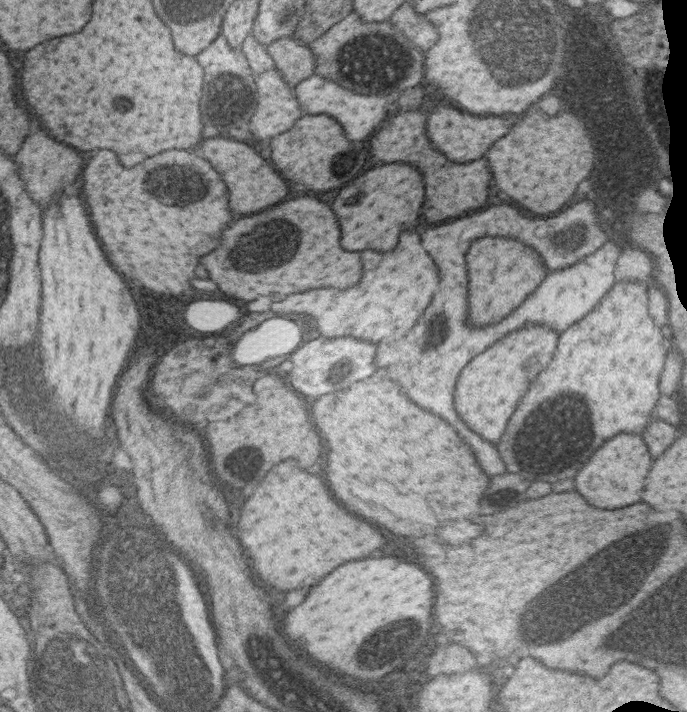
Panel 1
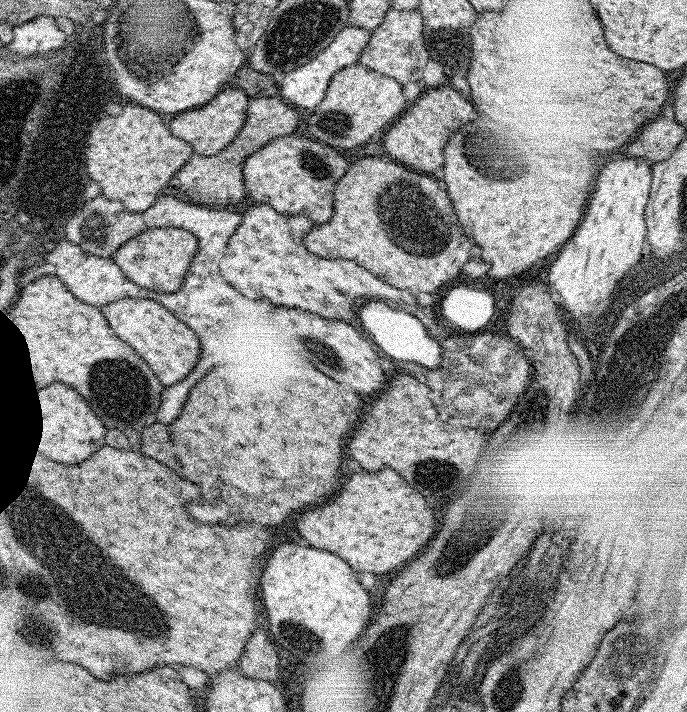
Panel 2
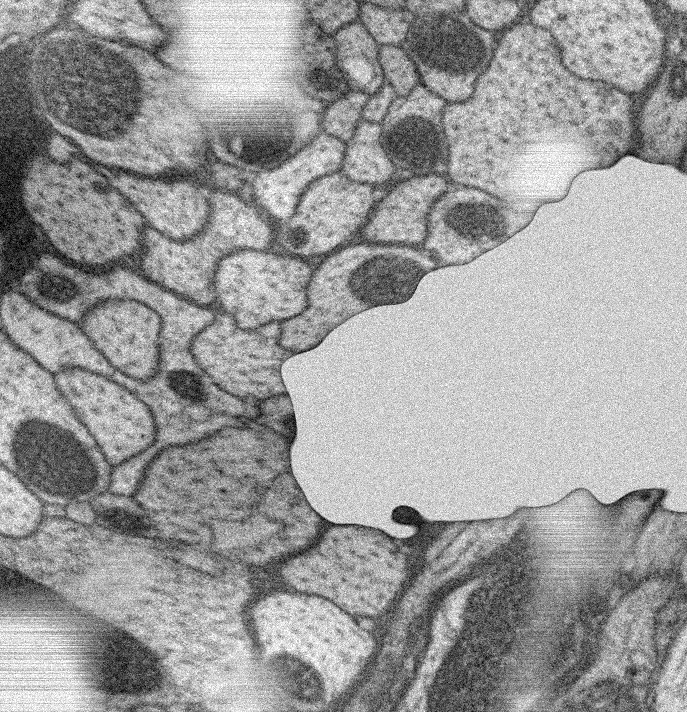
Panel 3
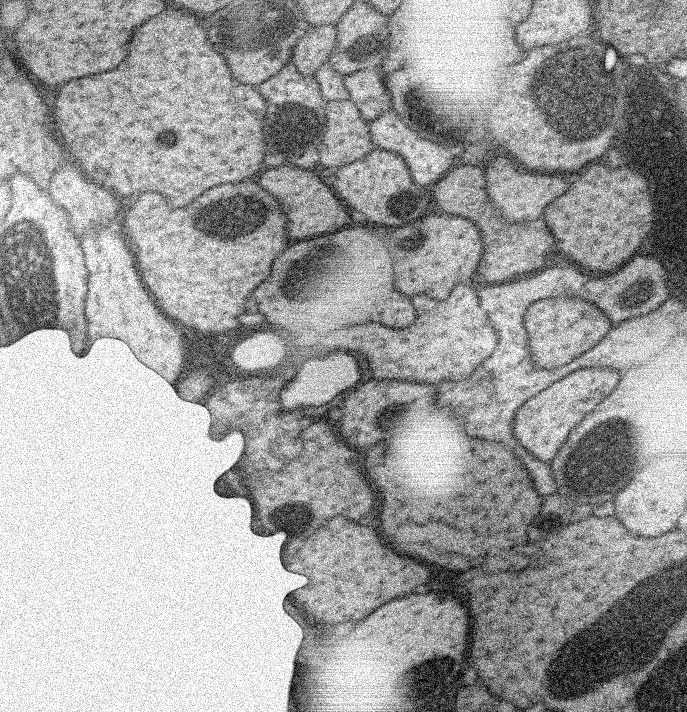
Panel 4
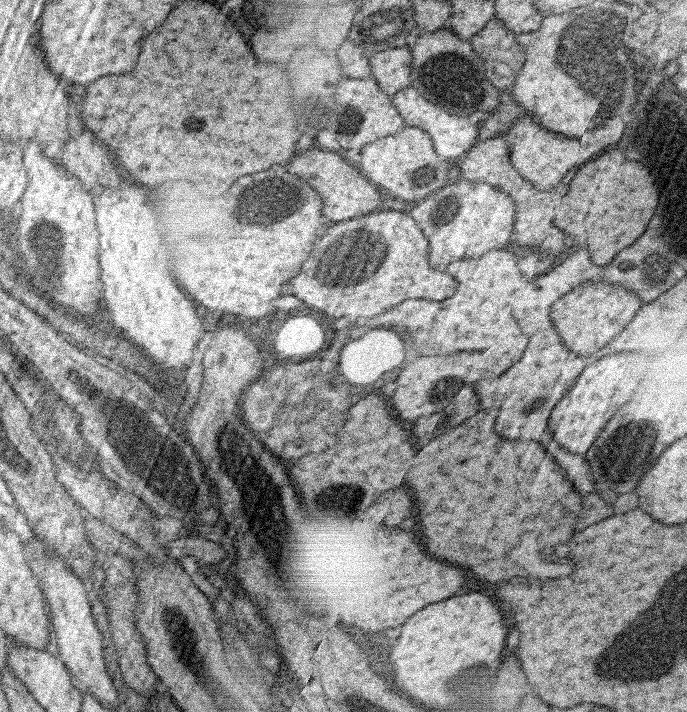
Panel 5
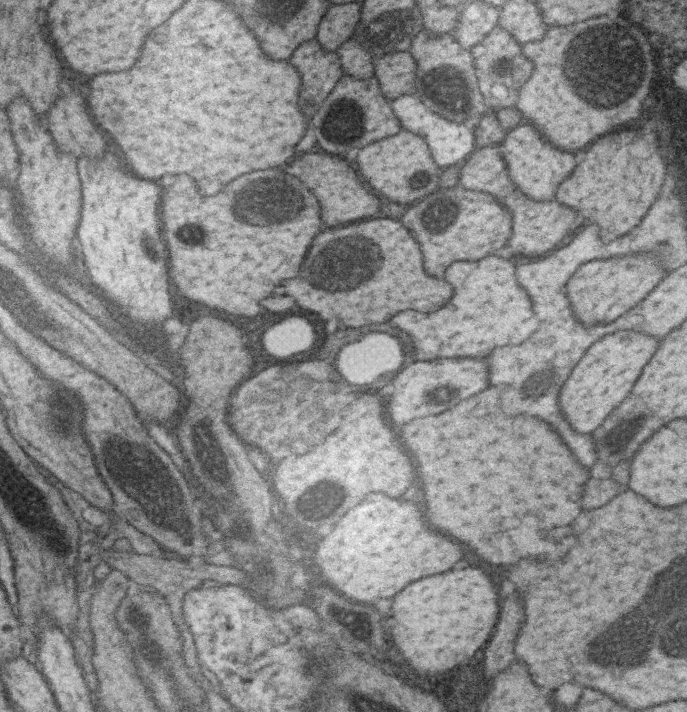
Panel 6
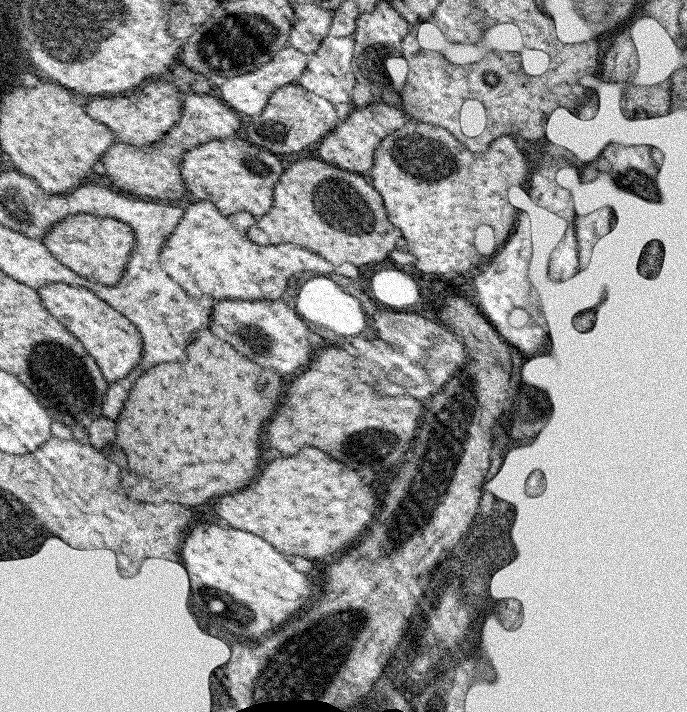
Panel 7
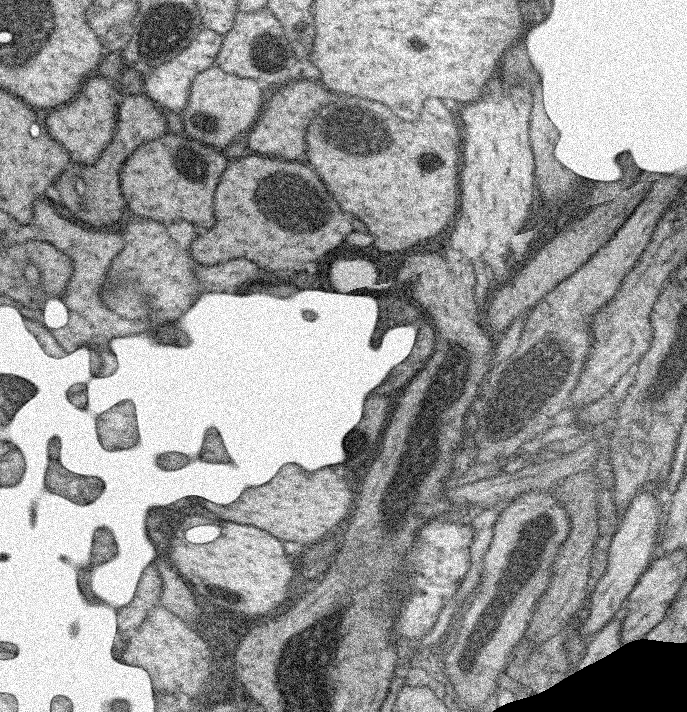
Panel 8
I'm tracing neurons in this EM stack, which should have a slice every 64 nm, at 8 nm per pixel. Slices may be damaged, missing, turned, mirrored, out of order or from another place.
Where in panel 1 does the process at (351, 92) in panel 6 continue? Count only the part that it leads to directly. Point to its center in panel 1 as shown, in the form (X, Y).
(277, 109)

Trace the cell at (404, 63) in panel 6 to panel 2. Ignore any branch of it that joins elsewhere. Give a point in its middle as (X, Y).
(368, 2)

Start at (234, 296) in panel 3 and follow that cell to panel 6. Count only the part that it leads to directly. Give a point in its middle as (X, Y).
(455, 224)

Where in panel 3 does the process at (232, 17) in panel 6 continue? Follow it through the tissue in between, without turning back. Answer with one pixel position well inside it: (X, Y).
(507, 138)

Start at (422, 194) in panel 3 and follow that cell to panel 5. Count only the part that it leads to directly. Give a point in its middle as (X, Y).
(347, 192)

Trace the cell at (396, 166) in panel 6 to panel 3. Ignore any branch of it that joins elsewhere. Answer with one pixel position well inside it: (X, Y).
(329, 214)

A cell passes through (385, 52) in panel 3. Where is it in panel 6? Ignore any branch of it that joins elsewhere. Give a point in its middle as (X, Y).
(339, 24)

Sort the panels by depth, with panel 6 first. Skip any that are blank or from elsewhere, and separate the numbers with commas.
6, 8, 5, 2, 7, 4, 1, 3

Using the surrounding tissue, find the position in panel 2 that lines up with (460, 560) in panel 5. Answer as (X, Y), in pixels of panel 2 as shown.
(293, 499)

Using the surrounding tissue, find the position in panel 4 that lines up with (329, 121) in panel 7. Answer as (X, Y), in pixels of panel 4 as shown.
(346, 184)

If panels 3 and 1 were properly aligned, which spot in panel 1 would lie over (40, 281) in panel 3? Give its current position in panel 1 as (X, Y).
(578, 241)

